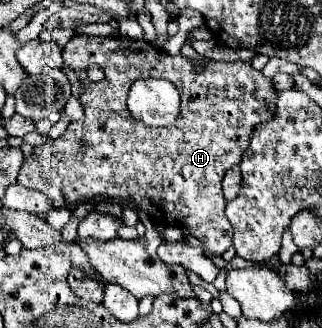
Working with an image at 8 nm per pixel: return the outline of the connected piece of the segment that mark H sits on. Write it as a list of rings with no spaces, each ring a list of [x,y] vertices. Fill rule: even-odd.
[[[75,35],[65,47],[63,47],[63,59],[65,59],[65,65],[77,73],[79,77],[79,83],[83,85],[83,93],[81,93],[81,105],[85,109],[85,119],[83,121],[77,121],[77,123],[71,123],[67,127],[67,131],[57,137],[57,139],[49,139],[43,147],[39,147],[35,151],[35,159],[33,161],[27,161],[23,163],[21,171],[19,171],[19,183],[27,189],[37,189],[41,193],[45,193],[51,201],[53,207],[75,207],[75,205],[81,205],[81,203],[87,203],[91,199],[97,201],[97,193],[109,193],[109,199],[113,201],[121,201],[125,207],[131,207],[131,209],[141,209],[143,213],[147,213],[151,217],[151,221],[157,221],[157,223],[163,223],[163,225],[177,225],[177,227],[187,227],[191,229],[191,233],[203,243],[203,247],[209,251],[209,253],[217,253],[217,255],[223,255],[231,245],[231,225],[225,217],[225,197],[223,197],[223,189],[221,189],[221,181],[223,181],[223,175],[227,169],[231,169],[233,165],[237,165],[241,161],[241,153],[245,153],[245,149],[249,147],[249,133],[253,133],[253,129],[257,129],[257,125],[269,121],[269,117],[275,115],[275,107],[277,107],[277,89],[273,85],[273,79],[265,77],[261,71],[255,71],[251,67],[251,63],[243,63],[243,61],[237,61],[237,63],[219,63],[219,61],[211,61],[203,73],[197,73],[191,63],[181,57],[181,55],[167,55],[163,53],[161,49],[153,47],[151,43],[147,41],[133,41],[133,39],[127,39],[127,37],[121,37],[121,35],[109,35],[109,37],[87,37],[87,35]],[[91,63],[97,63],[105,69],[105,79],[99,81],[99,83],[93,83],[87,79],[87,65]],[[141,77],[163,77],[167,81],[171,81],[177,89],[179,89],[179,95],[181,95],[181,111],[179,111],[179,117],[173,125],[169,127],[147,127],[143,125],[141,121],[133,119],[129,109],[127,109],[127,93],[129,93],[129,87],[141,79]]]

